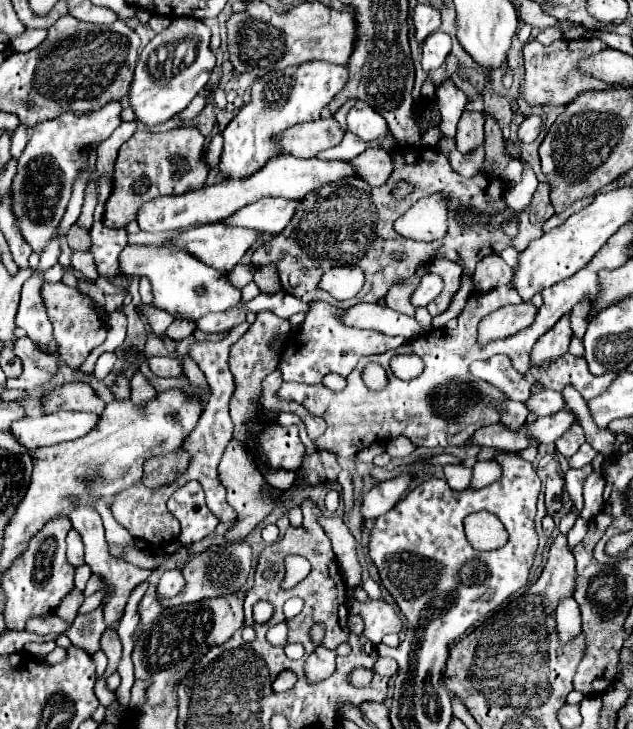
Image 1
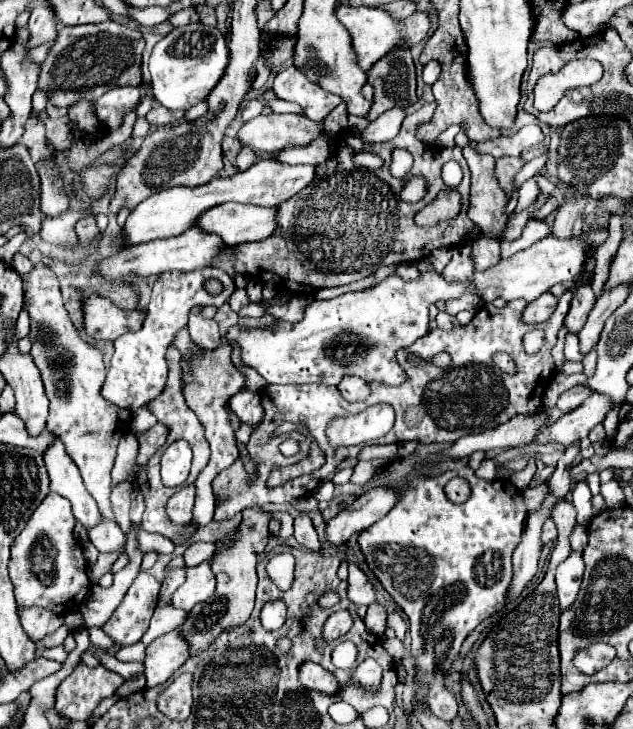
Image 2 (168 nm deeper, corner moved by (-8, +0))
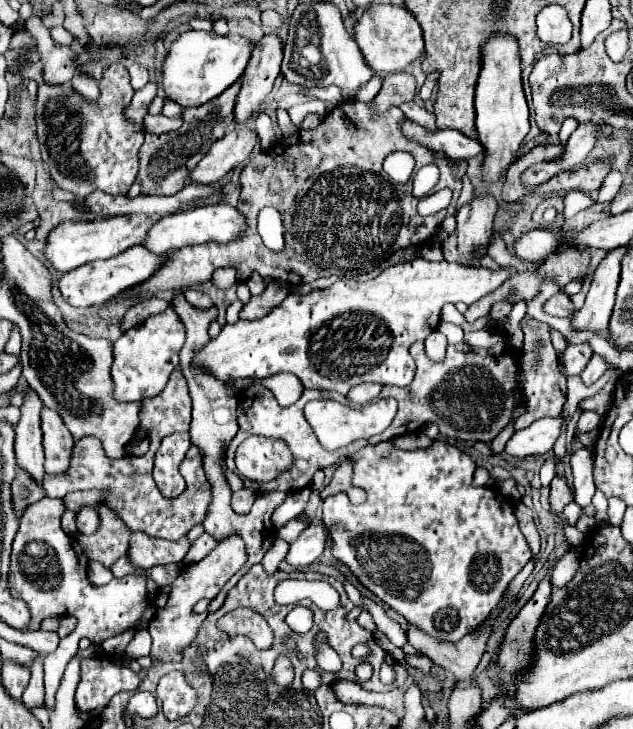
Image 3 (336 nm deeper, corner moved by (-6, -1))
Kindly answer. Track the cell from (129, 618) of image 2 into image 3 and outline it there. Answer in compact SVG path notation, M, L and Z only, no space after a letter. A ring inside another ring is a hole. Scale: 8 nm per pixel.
M44 496L42 500L34 502L28 506L28 510L24 510L22 518L20 518L20 528L18 534L14 538L12 544L12 564L10 564L10 594L14 598L20 598L28 604L30 608L30 616L32 620L28 622L28 630L40 630L40 622L44 618L50 616L76 616L78 620L78 628L60 640L60 646L56 652L48 654L44 660L44 686L46 686L46 708L52 712L56 706L56 690L60 686L62 674L66 664L70 662L70 658L76 654L78 650L78 642L82 638L90 638L92 642L102 642L106 638L112 638L124 630L130 630L142 616L146 604L148 604L148 596L146 596L146 578L144 576L124 576L124 578L114 578L110 584L106 586L94 586L88 576L86 576L86 556L82 552L82 548L78 546L78 542L74 538L70 538L68 534L64 534L64 530L60 528L60 516L64 512L64 502L60 498L48 498Z

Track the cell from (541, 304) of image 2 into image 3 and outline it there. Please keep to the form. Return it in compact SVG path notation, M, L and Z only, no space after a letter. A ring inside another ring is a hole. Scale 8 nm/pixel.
M558 292L554 294L550 300L546 300L544 304L544 310L552 316L560 316L560 318L570 318L574 314L574 304L570 300L570 296Z

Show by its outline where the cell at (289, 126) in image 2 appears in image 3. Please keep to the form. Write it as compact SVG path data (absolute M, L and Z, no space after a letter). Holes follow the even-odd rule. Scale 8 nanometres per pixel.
M238 126L224 138L216 140L208 154L198 162L196 170L188 174L188 182L214 184L222 180L234 166L246 162L256 144L256 134L246 126Z

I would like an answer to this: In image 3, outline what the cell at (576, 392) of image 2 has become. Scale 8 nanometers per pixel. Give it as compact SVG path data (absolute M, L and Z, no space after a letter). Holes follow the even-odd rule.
M594 354L580 376L582 376L582 380L584 380L586 386L592 386L606 370L608 370L608 362L600 354Z

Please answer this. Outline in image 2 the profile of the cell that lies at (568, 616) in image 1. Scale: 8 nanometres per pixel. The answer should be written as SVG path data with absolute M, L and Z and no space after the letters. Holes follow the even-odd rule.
M572 551L570 557L558 565L556 587L558 587L558 599L560 599L562 609L568 609L568 605L574 601L574 597L578 597L582 573L584 573L582 553Z

